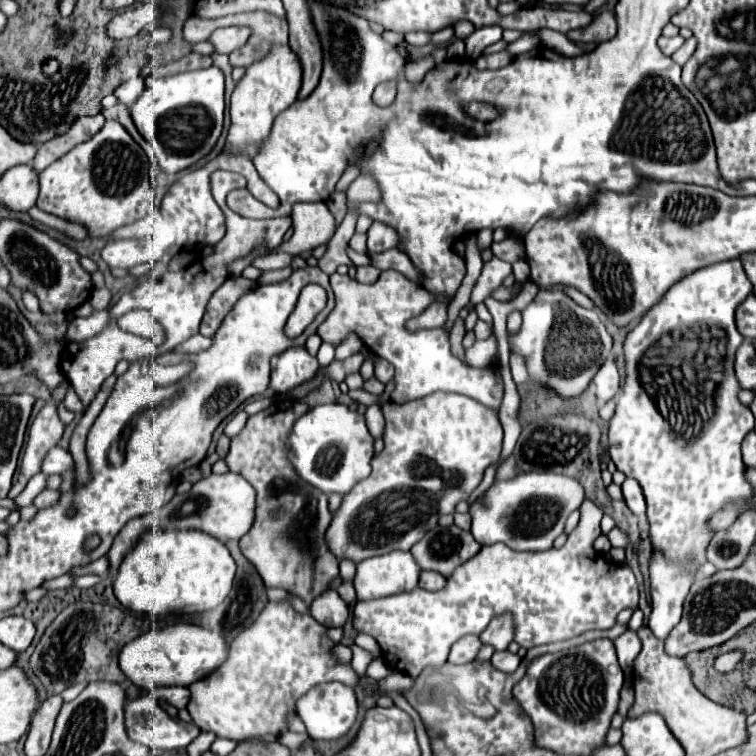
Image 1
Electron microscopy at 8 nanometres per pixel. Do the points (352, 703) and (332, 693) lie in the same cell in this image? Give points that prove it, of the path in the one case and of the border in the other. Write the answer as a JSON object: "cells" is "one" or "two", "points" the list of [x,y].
{"cells":"one","points":[[335,700]]}

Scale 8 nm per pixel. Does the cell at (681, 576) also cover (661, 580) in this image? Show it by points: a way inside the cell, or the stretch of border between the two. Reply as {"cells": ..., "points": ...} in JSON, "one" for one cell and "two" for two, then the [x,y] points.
{"cells":"one","points":[[671,583]]}

